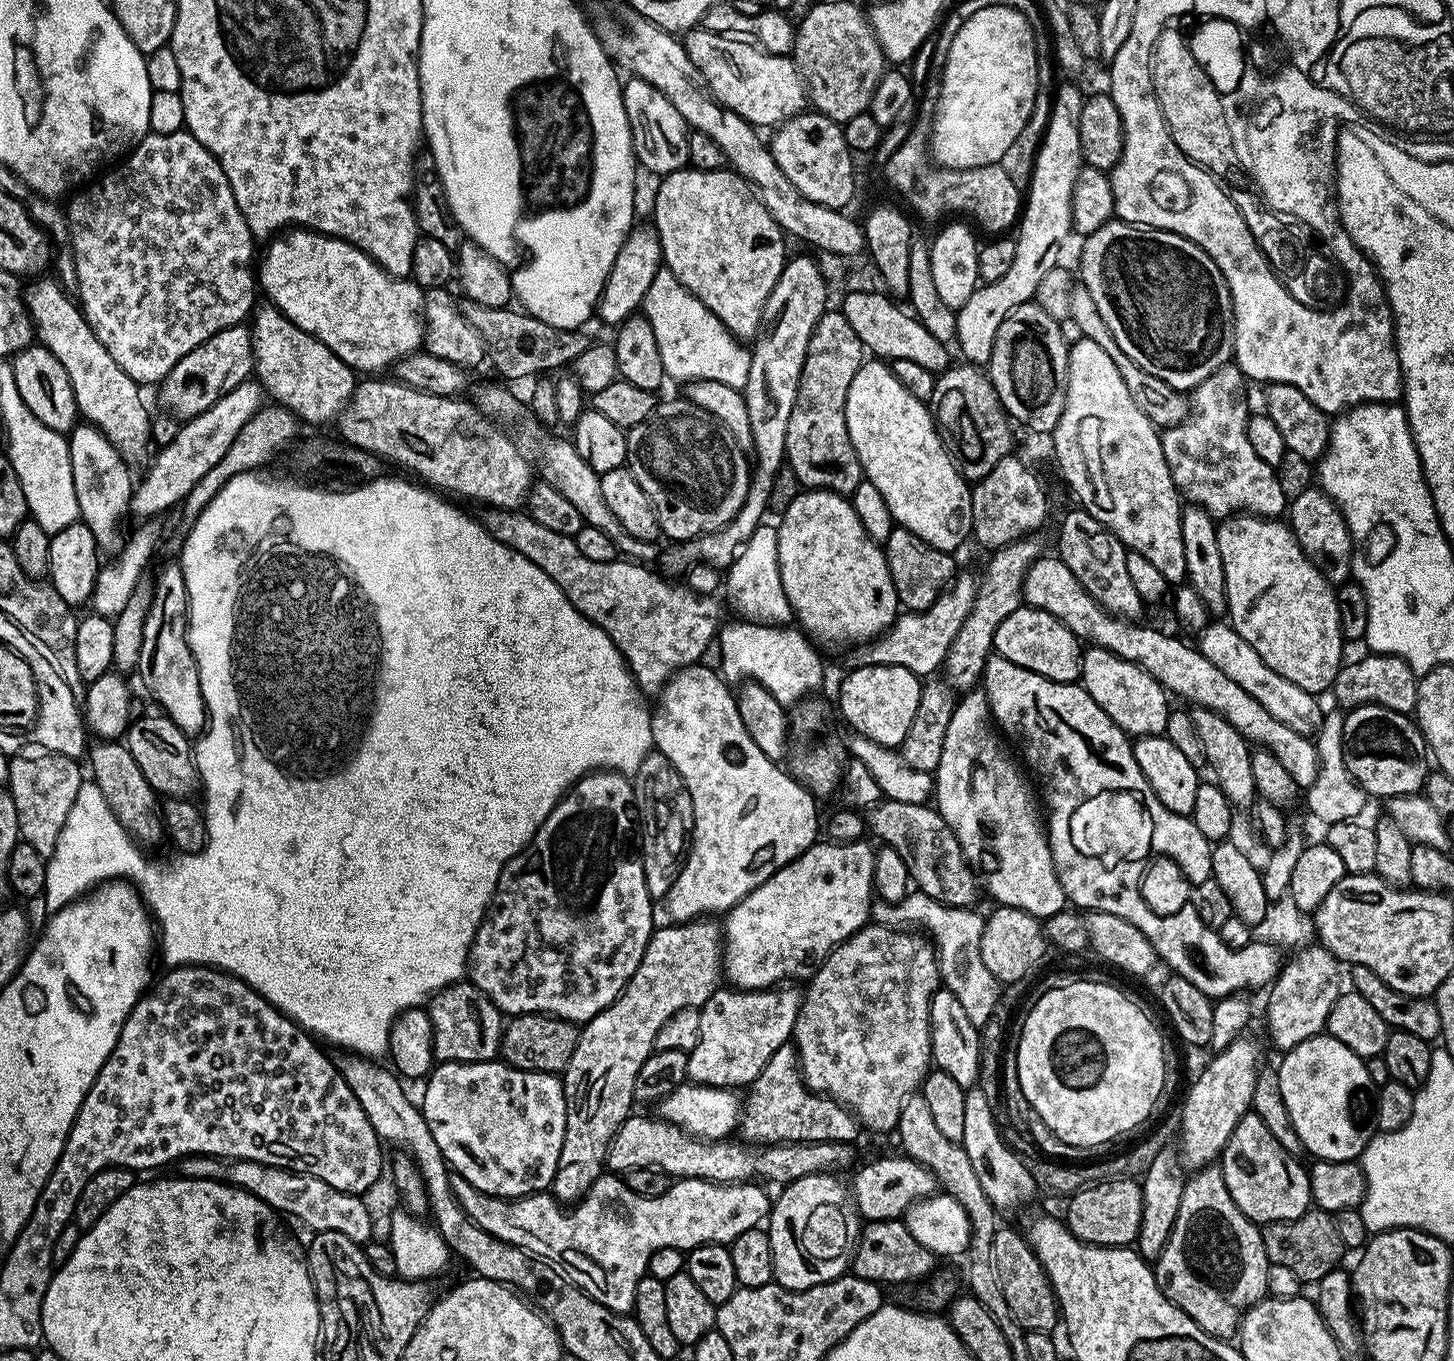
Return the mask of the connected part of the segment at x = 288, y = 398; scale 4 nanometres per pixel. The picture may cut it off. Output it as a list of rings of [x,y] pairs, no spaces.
[[[257,307],[250,320],[254,376],[265,393],[283,408],[289,408],[301,422],[328,424],[335,421],[351,400],[358,383],[357,373],[334,350],[306,334],[278,309]]]

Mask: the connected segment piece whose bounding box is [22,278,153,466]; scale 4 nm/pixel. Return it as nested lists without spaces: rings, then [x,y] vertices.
[[[48,278],[33,279],[36,281],[29,288],[27,285],[22,292],[24,305],[32,318],[35,339],[48,348],[66,369],[74,390],[77,413],[106,434],[114,450],[118,450],[120,457],[129,465],[136,466],[139,460],[147,461],[148,444],[153,443],[153,417],[148,414],[148,408],[140,397],[141,385],[130,378],[130,374],[126,374],[126,370],[122,370],[114,358],[110,358],[110,350],[106,350],[106,346],[98,342],[94,330],[90,330],[79,303],[73,297],[71,300],[55,279],[44,279]]]

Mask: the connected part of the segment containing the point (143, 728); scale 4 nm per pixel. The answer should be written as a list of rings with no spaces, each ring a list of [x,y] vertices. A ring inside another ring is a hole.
[[[140,716],[129,723],[126,733],[126,745],[134,761],[138,764],[146,782],[154,792],[164,798],[188,798],[192,791],[201,787],[200,771],[196,768],[196,758],[189,737],[170,717]]]

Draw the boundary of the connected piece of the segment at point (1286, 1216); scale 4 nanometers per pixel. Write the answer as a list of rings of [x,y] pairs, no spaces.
[[[1250,1110],[1238,1126],[1234,1126],[1218,1166],[1224,1175],[1226,1190],[1230,1190],[1230,1198],[1234,1198],[1238,1210],[1242,1210],[1248,1220],[1263,1226],[1279,1220],[1293,1220],[1309,1211],[1312,1191],[1308,1173],[1305,1165],[1300,1165],[1296,1159],[1276,1141],[1270,1130],[1266,1130],[1266,1122]]]

